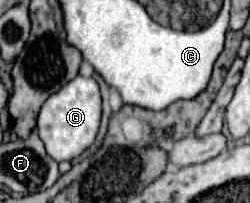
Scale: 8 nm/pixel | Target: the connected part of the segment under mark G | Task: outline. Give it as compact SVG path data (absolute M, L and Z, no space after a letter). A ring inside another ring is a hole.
M76 76L66 86L62 86L56 94L52 94L38 116L38 134L44 142L46 154L50 154L56 162L68 160L72 162L84 150L88 150L98 134L100 128L100 114L102 114L102 100L100 90L94 78Z

